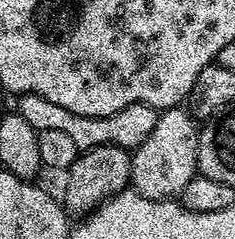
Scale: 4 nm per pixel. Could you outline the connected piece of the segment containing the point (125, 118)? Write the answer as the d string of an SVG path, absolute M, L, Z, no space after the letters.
M32 92L22 93L18 100L17 111L19 116L25 118L25 122L29 122L29 126L33 126L35 132L39 133L42 128L61 130L69 139L77 142L77 146L81 150L102 144L121 146L128 150L139 148L141 142L145 142L145 138L149 138L153 126L157 126L157 118L160 113L160 109L148 104L134 104L133 106L125 106L125 110L117 110L117 114L82 116L64 110L63 107L57 106L57 102L49 102L49 98L41 98Z

